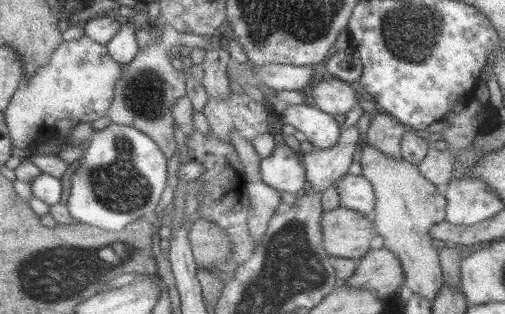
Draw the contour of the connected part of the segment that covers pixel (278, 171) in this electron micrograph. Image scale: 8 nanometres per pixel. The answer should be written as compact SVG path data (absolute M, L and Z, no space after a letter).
M286 144L276 146L270 157L261 159L261 178L274 189L299 196L307 189L308 184L303 157Z

